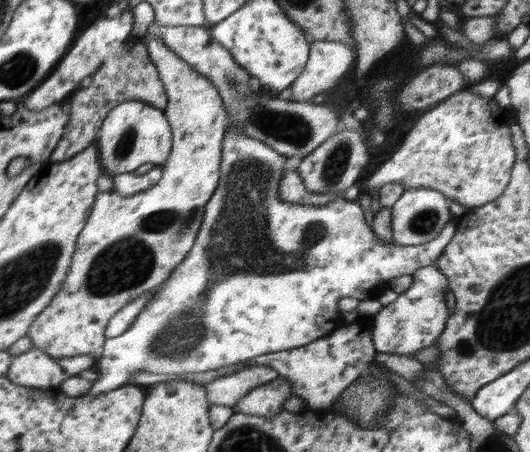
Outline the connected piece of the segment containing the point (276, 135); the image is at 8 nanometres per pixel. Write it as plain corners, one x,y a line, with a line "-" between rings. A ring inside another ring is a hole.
153,21
150,24
147,37
157,37
173,50
173,53
188,62
195,71
205,75
209,82
216,88
222,100
227,119
229,120
226,128
226,136
222,142
222,155
219,163
219,182
217,188
213,191
211,198
207,201
204,208
204,215
201,219
201,226
197,233
196,241
193,243
189,254
185,256
185,260
177,266
177,270
173,270
173,274
169,274
167,281
155,290
157,294
147,302
145,308
139,312
137,320
115,338
107,338
101,350
97,353
97,358
93,368
98,372
98,377
94,380
93,386
83,396
99,396
99,394
107,394
116,388
131,383
132,374
136,374
140,370
151,372
151,374
189,374
190,372
207,372
221,368
222,366
231,366
239,362
248,362
255,360
256,356
279,352
280,350
289,350
305,346
314,340
331,334
331,325
340,314
337,310
337,303
344,297
353,297
359,301
379,299
386,290
383,284
389,284
393,278
398,276
413,275
419,268
429,266
435,263
451,238
455,234
456,224
454,220
447,222
437,235
437,238
426,242
425,244
417,244
415,246
399,246
392,242
382,242
373,232
372,225
367,222
366,216
361,210
359,201
351,201
346,198
333,198
328,200
327,204
321,206
302,205
301,203
290,203
280,199
278,188
280,180
284,175
283,166
285,166
286,158
303,158
310,152
313,152
324,140
336,135
343,130
343,122
340,120
339,112
335,112
331,106
317,106
310,101
292,101
291,99
281,99
269,91
264,92
264,88
253,78
247,70
240,67
240,64
232,59
229,50
225,50
218,42
212,41
210,27
198,27
193,25
175,25
161,26

